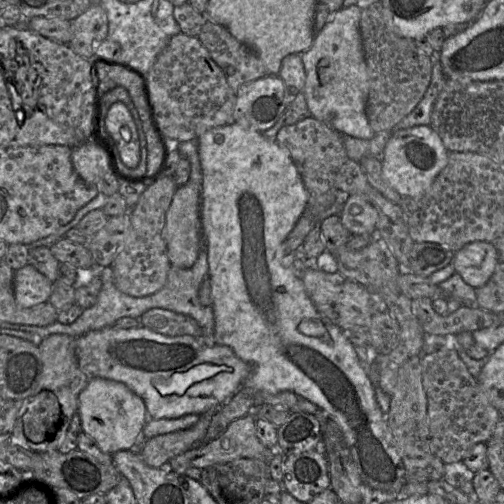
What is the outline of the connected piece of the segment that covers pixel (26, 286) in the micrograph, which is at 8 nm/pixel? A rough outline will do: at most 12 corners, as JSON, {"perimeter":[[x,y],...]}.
{"perimeter":[[30,263],[14,272],[20,307],[47,302],[52,282]]}

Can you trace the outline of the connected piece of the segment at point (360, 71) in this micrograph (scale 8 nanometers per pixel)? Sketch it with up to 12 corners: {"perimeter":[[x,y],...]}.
{"perimeter":[[341,8],[302,53],[311,115],[367,140],[362,9]]}

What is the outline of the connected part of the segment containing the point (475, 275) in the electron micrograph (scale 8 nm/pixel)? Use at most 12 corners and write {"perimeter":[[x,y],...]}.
{"perimeter":[[476,241],[455,252],[456,274],[477,289],[499,260],[493,243]]}

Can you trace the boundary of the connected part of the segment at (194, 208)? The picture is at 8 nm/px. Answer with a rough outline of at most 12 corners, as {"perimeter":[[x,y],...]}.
{"perimeter":[[177,187],[164,238],[172,266],[194,265],[200,250],[200,196]]}

